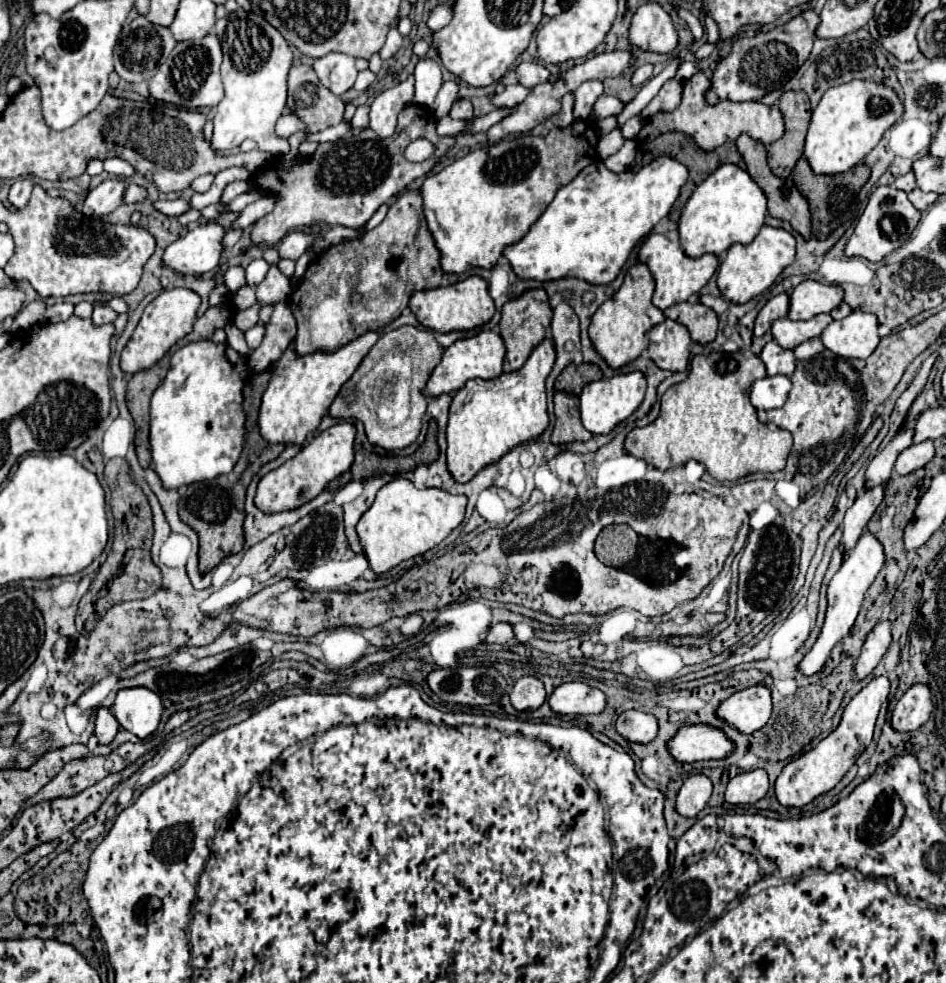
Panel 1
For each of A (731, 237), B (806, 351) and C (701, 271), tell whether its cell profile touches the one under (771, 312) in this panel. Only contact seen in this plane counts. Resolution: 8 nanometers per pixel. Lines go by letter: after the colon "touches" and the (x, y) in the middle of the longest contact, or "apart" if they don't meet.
A: apart
B: apart
C: apart

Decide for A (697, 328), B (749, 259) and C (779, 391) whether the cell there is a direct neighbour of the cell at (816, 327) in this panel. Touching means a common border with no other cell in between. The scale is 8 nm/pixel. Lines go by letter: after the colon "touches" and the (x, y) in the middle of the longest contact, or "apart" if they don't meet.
A: apart
B: apart
C: apart

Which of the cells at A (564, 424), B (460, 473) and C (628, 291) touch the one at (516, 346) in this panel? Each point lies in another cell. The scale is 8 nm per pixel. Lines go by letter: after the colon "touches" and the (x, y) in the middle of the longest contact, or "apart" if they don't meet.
A: apart
B: touches (525, 359)
C: apart

